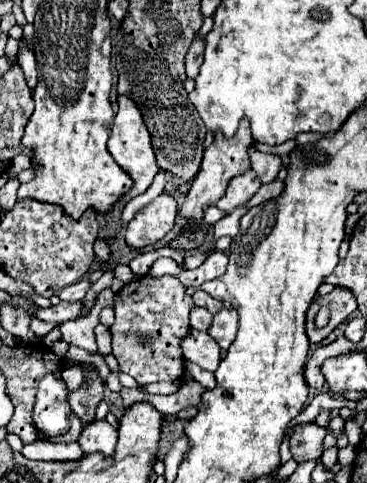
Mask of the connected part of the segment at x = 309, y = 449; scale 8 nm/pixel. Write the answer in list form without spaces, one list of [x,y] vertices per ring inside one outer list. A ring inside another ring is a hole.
[[[316,423],[298,425],[290,437],[290,453],[298,464],[306,461],[316,461],[322,455],[326,429]]]

